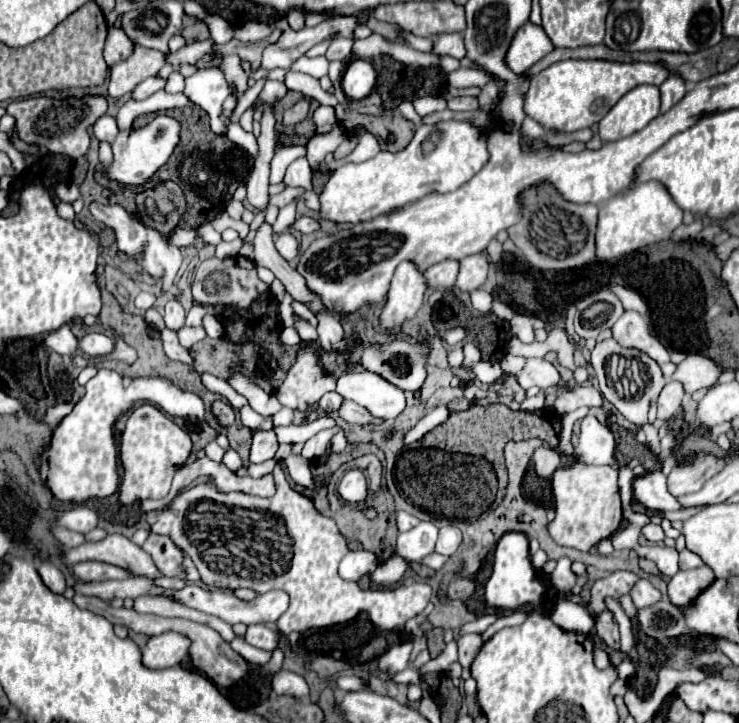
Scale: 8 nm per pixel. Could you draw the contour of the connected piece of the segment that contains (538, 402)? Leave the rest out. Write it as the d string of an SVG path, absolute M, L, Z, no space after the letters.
M543 392L537 394L537 396L526 398L521 403L521 410L535 411L540 410L544 406L545 395Z

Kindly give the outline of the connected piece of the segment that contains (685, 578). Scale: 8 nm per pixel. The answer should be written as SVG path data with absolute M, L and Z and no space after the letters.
M699 566L687 572L677 572L667 584L667 596L675 606L685 606L697 598L715 580L715 574L707 566Z

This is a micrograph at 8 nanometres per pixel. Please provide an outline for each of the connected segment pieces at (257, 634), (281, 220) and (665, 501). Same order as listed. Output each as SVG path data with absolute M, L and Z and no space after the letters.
M251 624L251 626L247 626L247 632L245 632L243 640L247 644L251 644L255 648L263 648L267 652L273 652L279 646L277 632L267 624Z
M291 202L289 206L285 206L285 208L281 208L281 212L279 212L279 218L277 218L277 222L273 224L273 230L279 234L279 232L285 232L285 230L289 230L289 226L295 222L295 204L297 202Z
M659 470L647 472L633 480L633 500L657 512L679 510L679 502L667 492L667 478Z

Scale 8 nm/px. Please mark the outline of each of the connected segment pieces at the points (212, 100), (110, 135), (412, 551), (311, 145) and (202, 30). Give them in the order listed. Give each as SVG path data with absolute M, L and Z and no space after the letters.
M201 68L185 78L183 94L207 114L211 130L217 135L225 135L227 128L221 117L221 104L231 94L231 88L217 68Z
M101 116L95 124L93 124L93 134L99 142L113 142L119 134L119 128L117 128L117 122L113 116Z
M419 522L415 528L401 532L397 536L397 548L395 554L409 560L409 562L419 562L425 556L435 552L435 542L437 542L437 532L439 528L431 522Z
M339 124L329 134L315 134L307 142L307 160L311 162L311 168L317 170L319 162L323 162L325 154L335 152L335 148L343 142L345 136L347 136L347 130L343 126L339 126Z
M195 22L193 26L185 28L181 34L183 34L187 40L189 40L189 38L195 38L195 40L203 40L203 38L207 38L207 26L205 26L203 22Z

